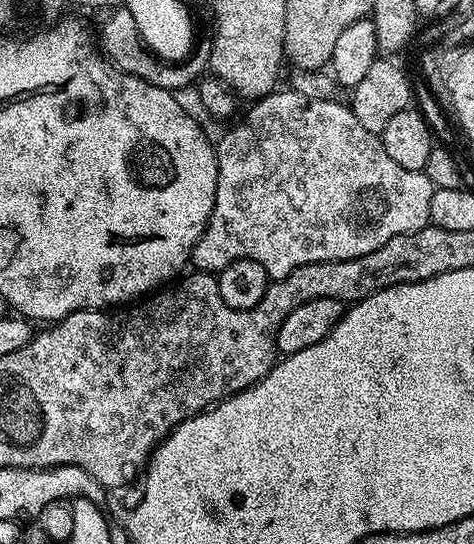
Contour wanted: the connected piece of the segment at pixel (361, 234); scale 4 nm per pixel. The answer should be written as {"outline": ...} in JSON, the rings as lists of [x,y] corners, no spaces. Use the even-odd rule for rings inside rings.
{"outline":[[[275,89],[263,99],[249,104],[250,112],[239,121],[235,127],[230,127],[222,135],[222,140],[217,140],[216,154],[218,157],[218,180],[216,181],[216,201],[212,205],[210,219],[206,223],[204,233],[196,241],[192,252],[192,263],[199,272],[217,273],[222,271],[232,261],[237,259],[251,259],[260,261],[271,280],[283,279],[300,265],[312,265],[320,261],[348,261],[356,257],[364,257],[392,241],[392,237],[407,235],[413,231],[424,229],[430,223],[430,206],[432,193],[435,191],[432,181],[426,176],[425,171],[404,169],[404,165],[396,165],[392,157],[384,149],[379,136],[368,133],[360,121],[350,112],[345,102],[335,99],[313,99],[301,95],[291,89]]]}

